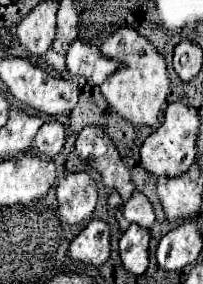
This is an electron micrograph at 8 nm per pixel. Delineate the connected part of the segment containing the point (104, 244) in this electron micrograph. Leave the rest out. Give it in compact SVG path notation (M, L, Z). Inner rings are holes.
M94 218L86 224L86 228L72 240L70 244L72 260L100 266L110 256L110 226Z

